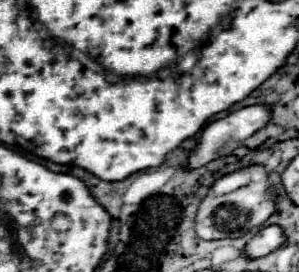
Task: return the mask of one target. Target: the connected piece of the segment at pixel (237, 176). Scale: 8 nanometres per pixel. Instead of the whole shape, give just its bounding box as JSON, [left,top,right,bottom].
[196,165,276,239]

